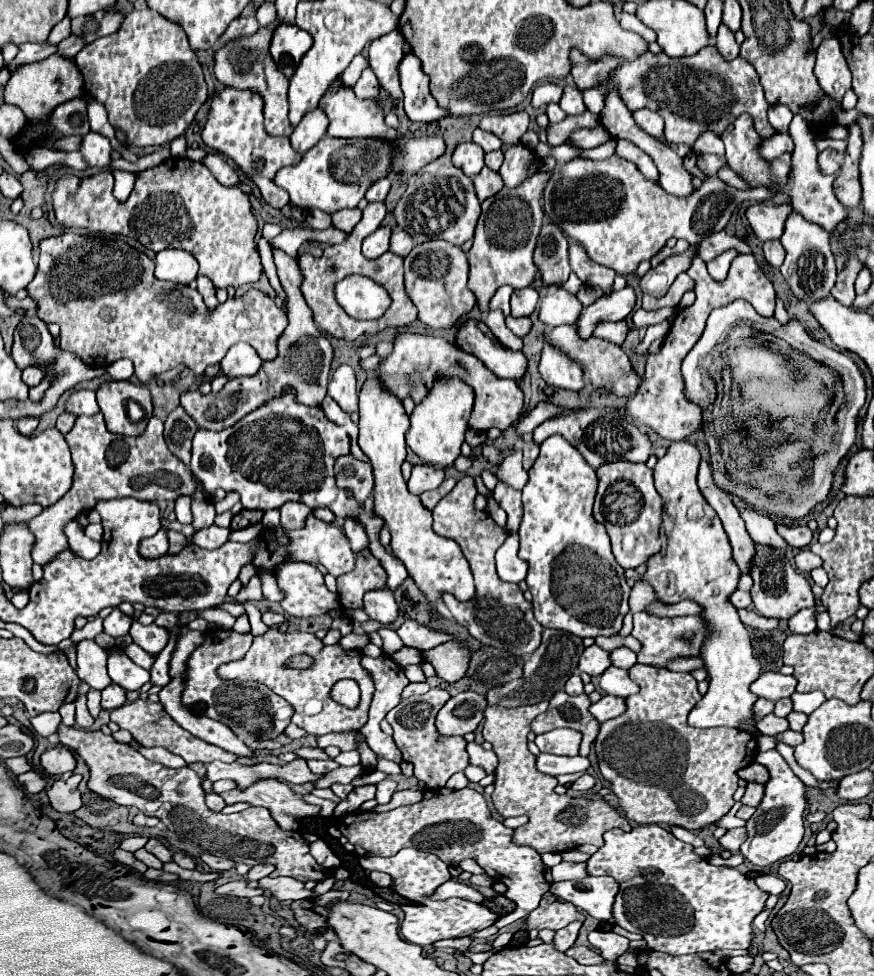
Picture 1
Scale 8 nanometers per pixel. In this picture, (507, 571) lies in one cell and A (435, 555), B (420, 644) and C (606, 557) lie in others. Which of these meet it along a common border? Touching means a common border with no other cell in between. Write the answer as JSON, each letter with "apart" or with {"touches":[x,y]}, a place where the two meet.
{"A":"apart","B":"apart","C":{"touches":[521,557]}}

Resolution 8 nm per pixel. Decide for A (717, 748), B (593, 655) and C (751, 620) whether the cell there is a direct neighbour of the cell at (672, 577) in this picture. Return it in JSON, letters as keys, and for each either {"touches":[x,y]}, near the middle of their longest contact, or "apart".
{"A":{"touches":[705,727]},"B":"apart","C":{"touches":[740,619]}}

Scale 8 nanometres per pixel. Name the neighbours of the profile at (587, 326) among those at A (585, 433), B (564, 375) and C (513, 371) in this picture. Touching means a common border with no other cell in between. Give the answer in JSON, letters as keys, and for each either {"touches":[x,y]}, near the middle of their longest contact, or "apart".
{"A":"apart","B":"apart","C":"apart"}

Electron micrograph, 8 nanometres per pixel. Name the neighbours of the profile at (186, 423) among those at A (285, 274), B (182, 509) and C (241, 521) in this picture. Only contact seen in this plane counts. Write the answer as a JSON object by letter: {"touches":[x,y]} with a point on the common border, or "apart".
{"A":{"touches":[189,416]},"B":"apart","C":"apart"}

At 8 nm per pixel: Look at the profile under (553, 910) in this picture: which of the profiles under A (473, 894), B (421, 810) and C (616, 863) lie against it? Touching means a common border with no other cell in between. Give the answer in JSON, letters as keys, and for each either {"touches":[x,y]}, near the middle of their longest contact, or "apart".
{"A":"apart","B":{"touches":[533,909]},"C":"apart"}

